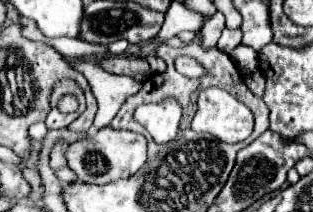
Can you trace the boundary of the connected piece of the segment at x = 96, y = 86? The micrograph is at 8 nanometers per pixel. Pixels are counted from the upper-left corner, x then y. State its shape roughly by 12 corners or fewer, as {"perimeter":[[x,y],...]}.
{"perimeter":[[93,60],[73,68],[89,80],[99,102],[97,130],[109,126],[125,98],[141,88],[129,76],[109,74]]}

